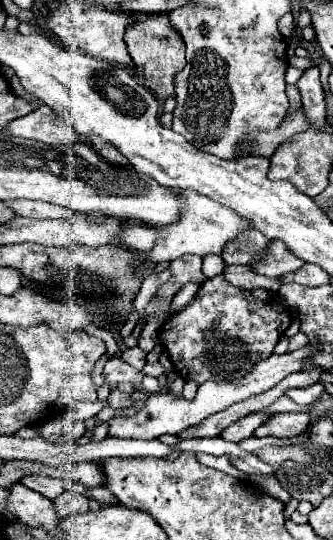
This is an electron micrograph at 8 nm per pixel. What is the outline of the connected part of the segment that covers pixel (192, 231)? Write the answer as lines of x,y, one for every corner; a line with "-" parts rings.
182,190
178,192
182,198
182,216
176,226
166,226
160,228
160,238
156,246
148,252
148,258
152,262
164,262
164,260
176,260
184,254
198,254
198,256
208,256
208,254
222,254
228,242
236,240
238,234
254,228
250,220
242,218
234,210
228,210
226,206
220,206
218,202
204,198
200,194
194,194
194,190

